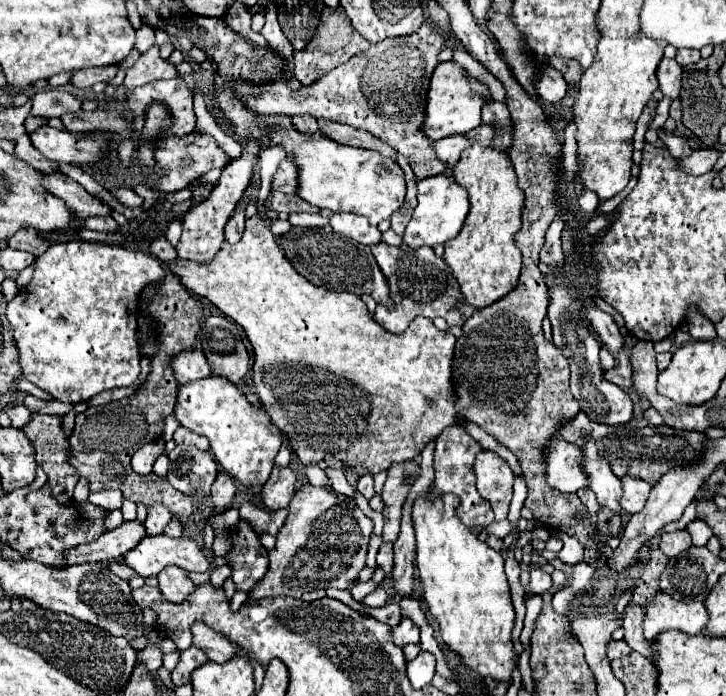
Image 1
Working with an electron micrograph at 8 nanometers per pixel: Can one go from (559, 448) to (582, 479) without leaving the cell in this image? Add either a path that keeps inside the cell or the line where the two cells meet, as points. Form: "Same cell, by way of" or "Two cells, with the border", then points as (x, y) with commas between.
Same cell, by way of (565, 470)

